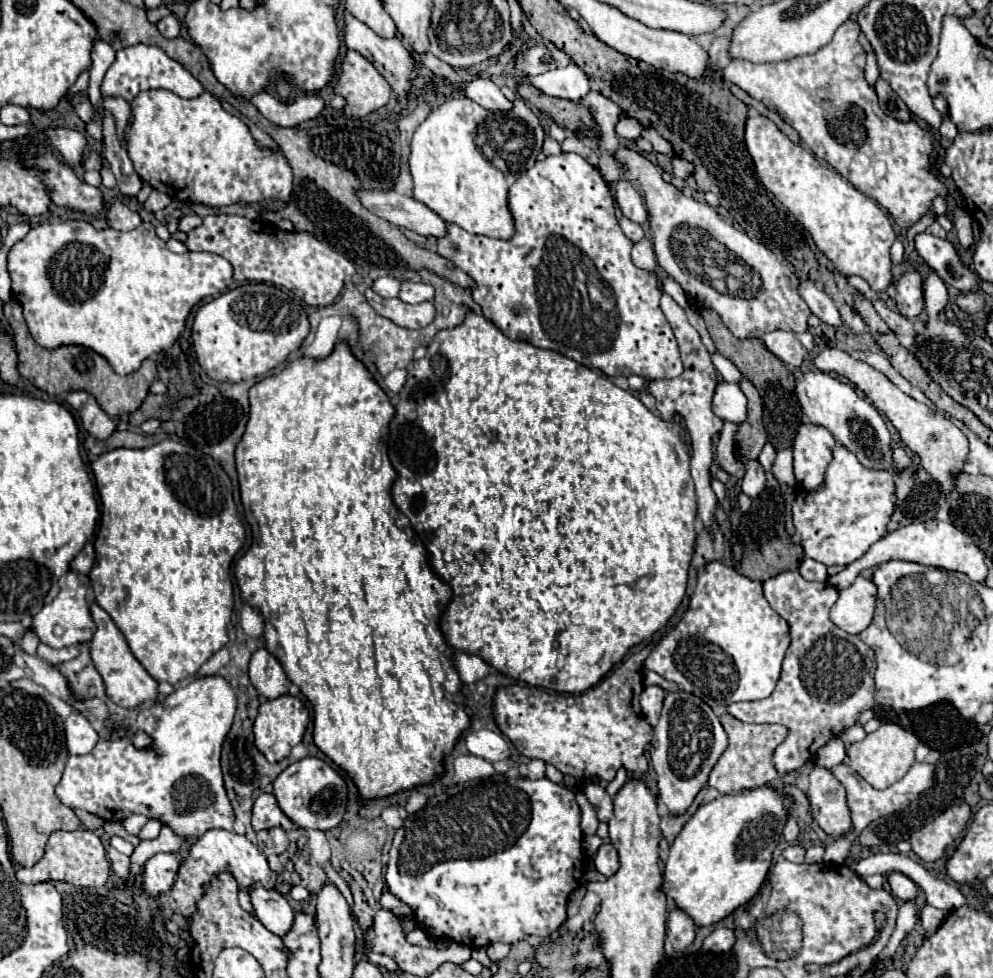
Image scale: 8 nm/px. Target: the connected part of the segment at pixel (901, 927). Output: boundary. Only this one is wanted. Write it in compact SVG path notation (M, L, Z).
M909 900L907 904L903 904L899 908L899 918L897 918L897 928L889 940L889 944L885 946L885 950L879 954L879 960L887 958L887 956L893 956L901 942L905 940L905 936L915 928L915 924L919 922L919 906L917 906L917 900Z

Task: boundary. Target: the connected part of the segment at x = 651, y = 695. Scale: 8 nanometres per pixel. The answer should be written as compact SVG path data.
M647 686L641 694L641 708L643 708L643 716L645 720L655 726L657 720L659 720L659 714L661 714L661 706L663 706L663 700L665 700L665 690L661 686Z

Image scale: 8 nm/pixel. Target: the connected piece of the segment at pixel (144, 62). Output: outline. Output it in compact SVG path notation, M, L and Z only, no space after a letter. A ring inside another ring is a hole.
M147 44L131 46L131 48L117 52L117 62L105 74L105 80L101 84L101 94L103 96L123 96L125 100L131 102L137 92L151 90L151 88L165 88L165 90L179 94L181 98L197 98L203 94L201 82L195 80L179 62L171 60L157 46L147 46Z

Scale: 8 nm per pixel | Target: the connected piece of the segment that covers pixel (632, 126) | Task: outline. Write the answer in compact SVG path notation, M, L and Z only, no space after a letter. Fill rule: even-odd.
M621 116L619 122L617 122L617 126L615 126L617 136L627 138L627 140L635 140L635 138L639 138L641 130L643 130L643 126L641 126L635 118L629 118L629 116Z

